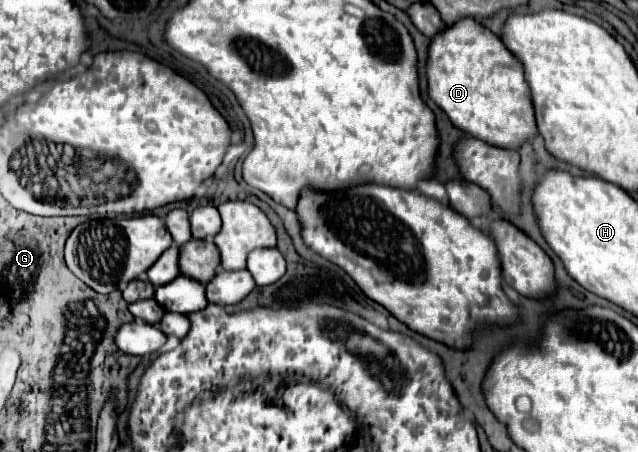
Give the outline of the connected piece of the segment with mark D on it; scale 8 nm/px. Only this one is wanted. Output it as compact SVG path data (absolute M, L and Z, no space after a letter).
M462 19L432 39L426 75L430 97L446 111L450 121L468 135L506 149L520 149L526 141L538 135L532 97L528 97L528 83L524 81L524 67L516 61L516 57L512 57L512 53L508 53L508 47L504 47L498 35L482 27L478 21Z

